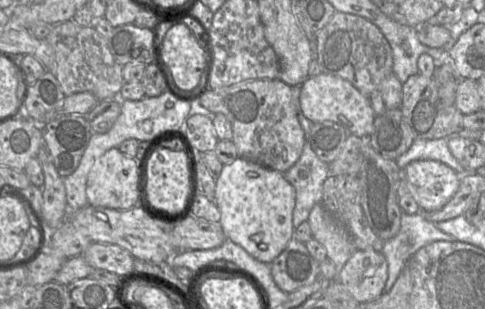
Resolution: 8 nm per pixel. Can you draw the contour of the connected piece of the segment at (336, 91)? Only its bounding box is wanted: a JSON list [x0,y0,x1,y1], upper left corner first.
[300,72,376,138]

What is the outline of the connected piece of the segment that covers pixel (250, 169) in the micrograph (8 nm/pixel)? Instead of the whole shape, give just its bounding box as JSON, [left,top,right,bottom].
[214,156,296,264]

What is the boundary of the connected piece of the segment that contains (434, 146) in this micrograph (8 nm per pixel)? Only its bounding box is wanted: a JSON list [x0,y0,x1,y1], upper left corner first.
[395,138,467,175]

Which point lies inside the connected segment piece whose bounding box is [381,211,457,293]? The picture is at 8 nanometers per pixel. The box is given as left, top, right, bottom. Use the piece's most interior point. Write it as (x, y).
(416, 231)

